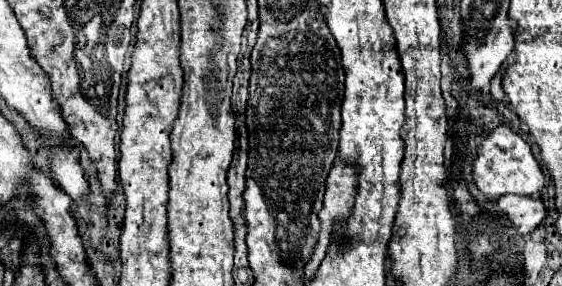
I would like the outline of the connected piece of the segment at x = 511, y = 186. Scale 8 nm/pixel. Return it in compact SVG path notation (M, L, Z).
M499 125L491 133L481 135L477 157L473 159L473 183L481 193L489 197L501 197L509 193L537 197L545 185L545 175L541 173L539 163L525 139L511 127Z

